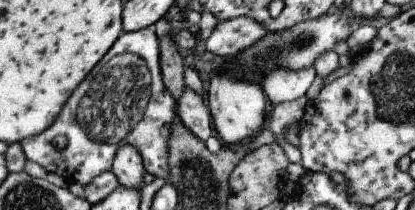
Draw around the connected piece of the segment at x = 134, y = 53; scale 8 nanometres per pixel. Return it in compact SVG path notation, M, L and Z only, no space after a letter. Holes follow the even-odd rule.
M150 25L148 28L143 28L139 31L132 31L127 33L126 31L122 31L120 36L116 39L116 42L112 45L112 48L108 50L108 52L102 57L102 60L87 74L87 77L74 89L71 96L68 97L67 103L64 105L64 108L60 111L56 120L52 123L52 126L49 126L44 132L37 134L35 137L30 137L24 139L20 142L20 146L24 151L25 157L28 160L32 160L36 162L36 164L40 164L47 173L52 172L52 174L59 174L64 177L66 182L73 183L78 182L78 184L82 184L82 186L86 186L89 182L92 182L94 178L96 178L99 174L103 172L108 172L113 167L113 160L116 156L116 152L120 147L130 145L136 147L136 150L140 153L142 157L145 169L150 174L153 174L157 178L161 178L164 180L168 180L169 178L169 148L168 148L168 137L170 132L170 127L172 121L177 117L177 102L172 94L169 93L169 90L166 88L166 85L163 81L162 71L160 68L160 59L159 59L159 40L157 37L157 32L155 31L155 25ZM56 136L66 136L67 144L64 148L58 148L54 146L52 140L56 138Z

